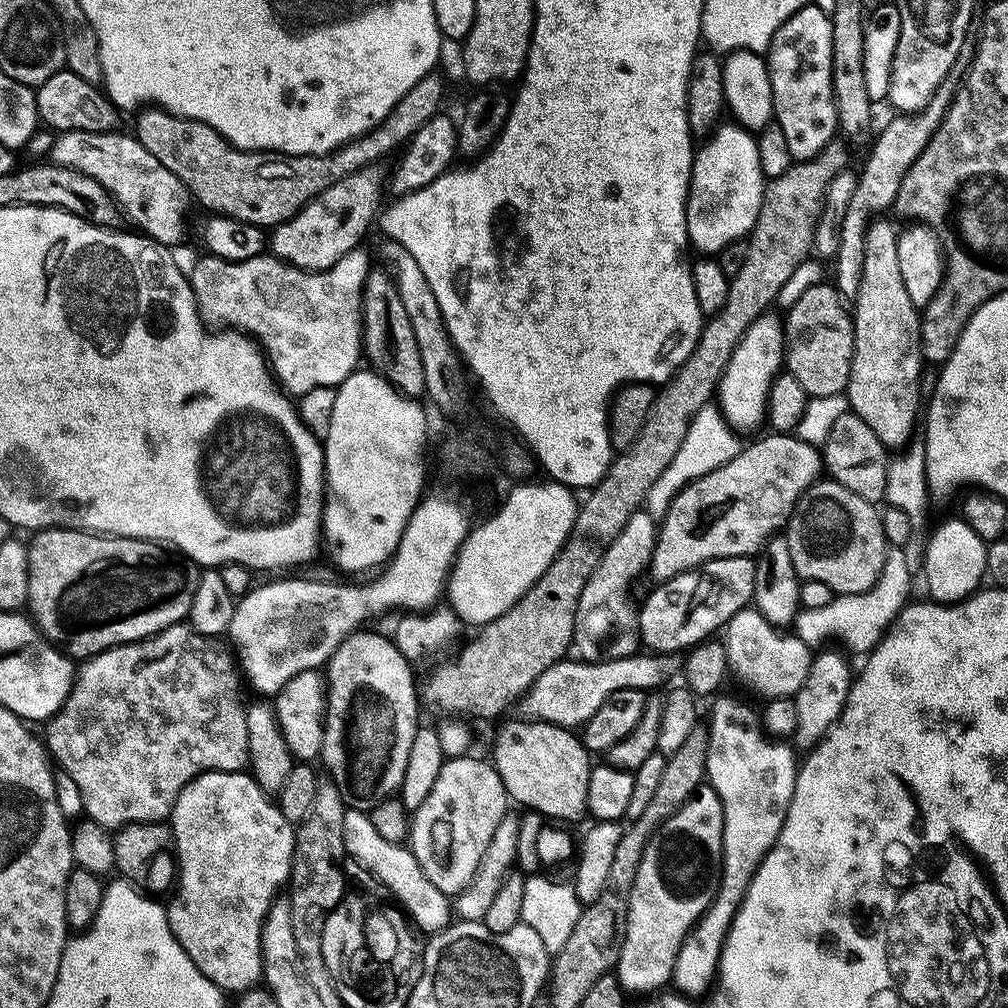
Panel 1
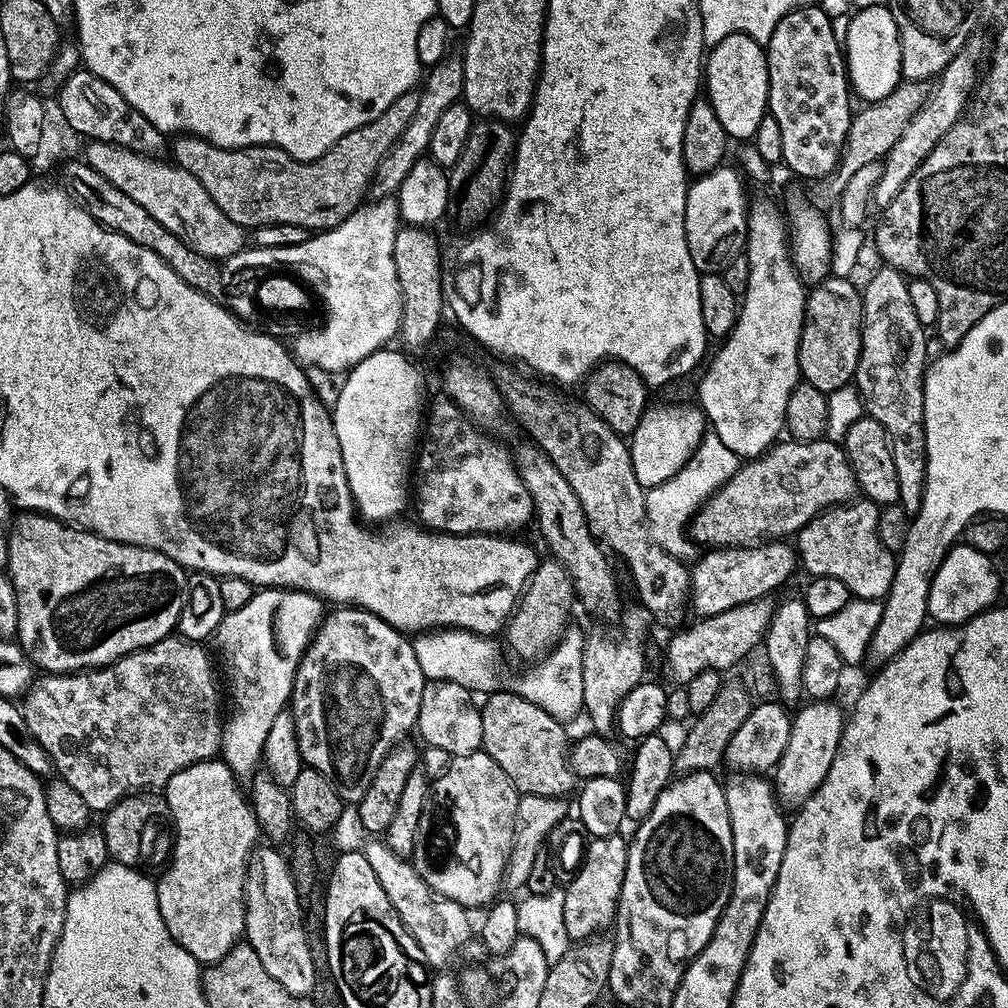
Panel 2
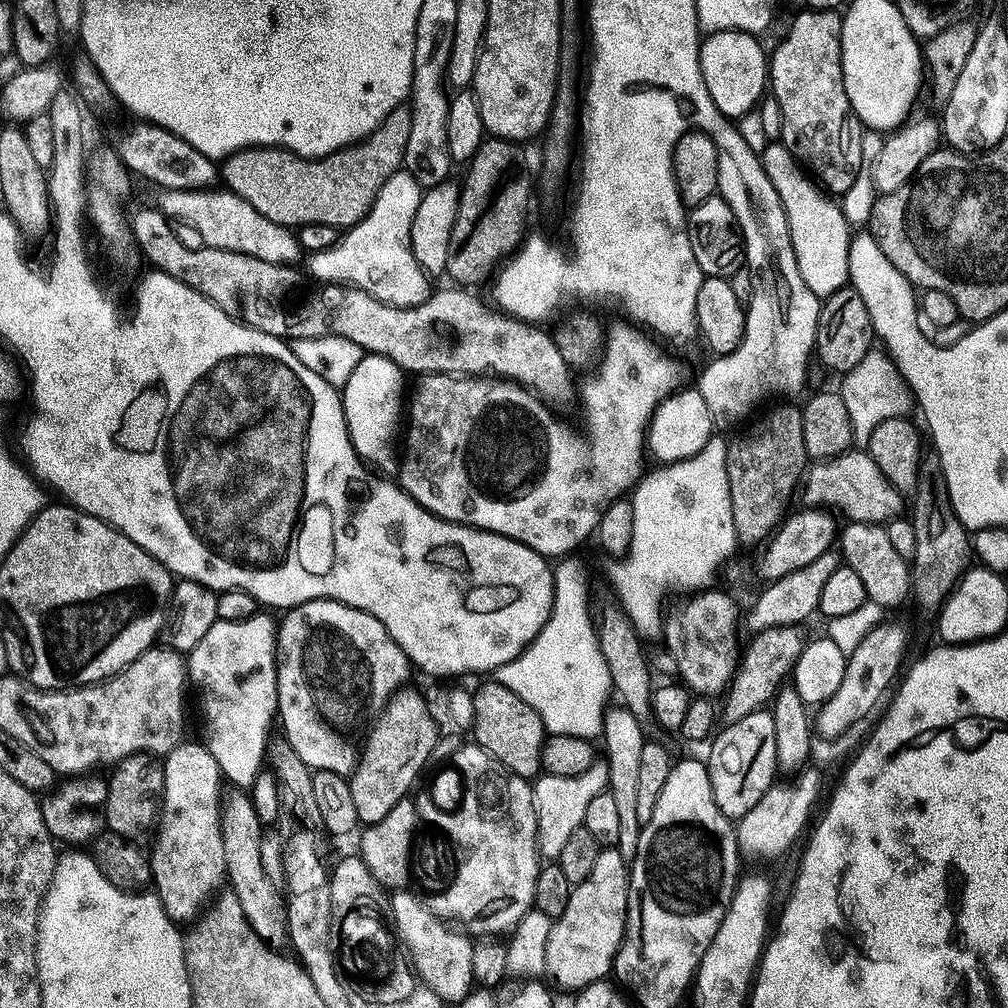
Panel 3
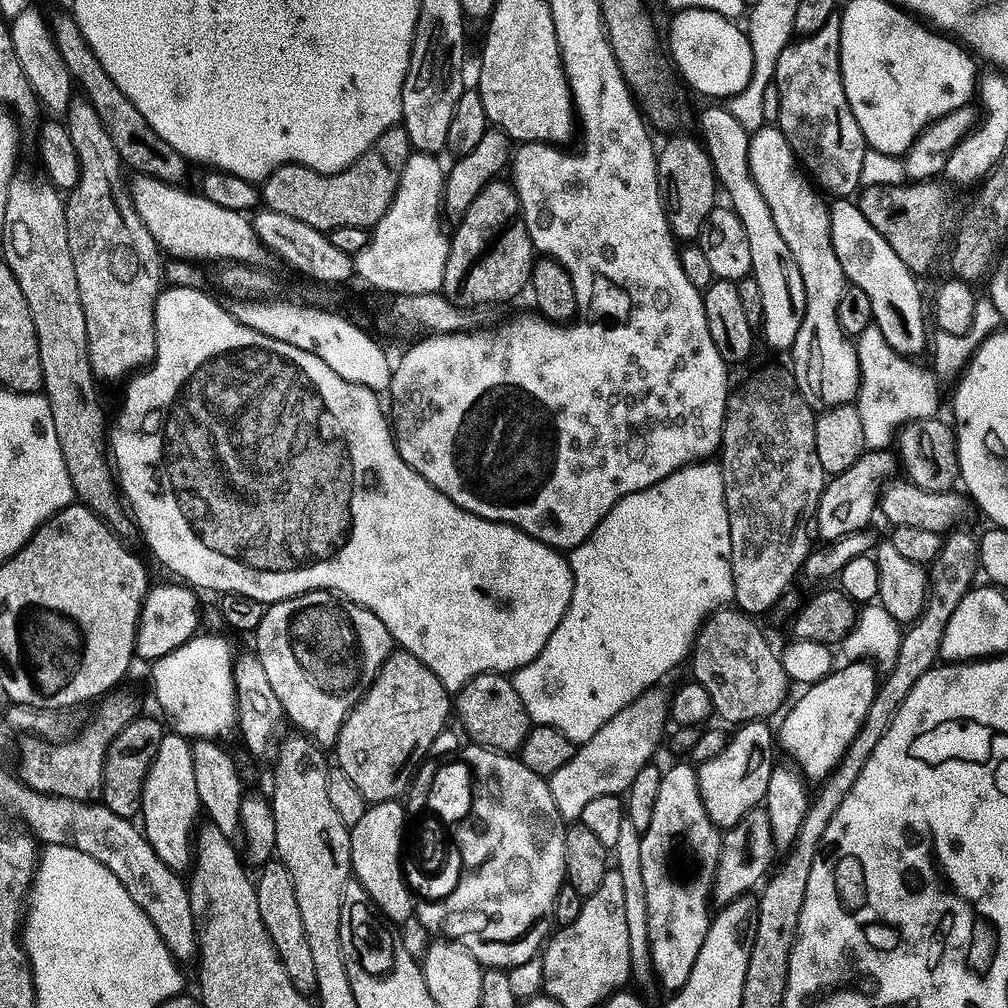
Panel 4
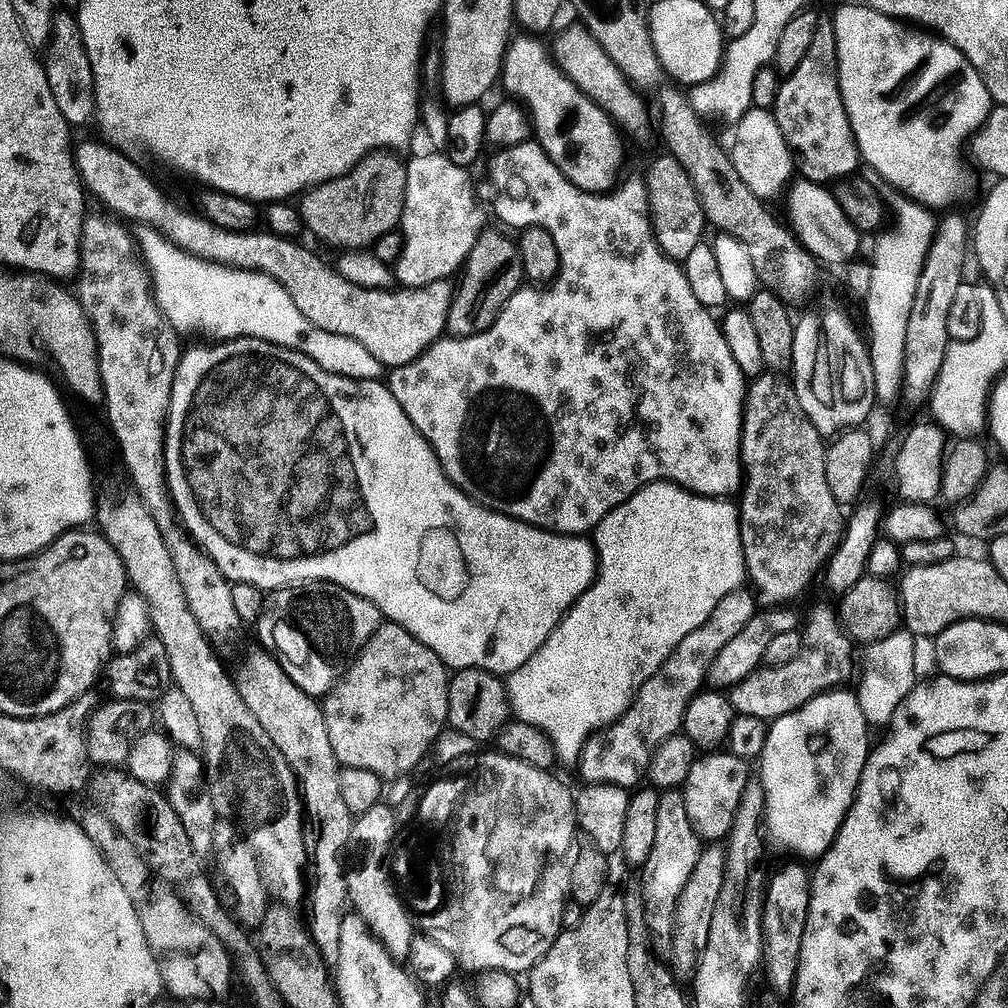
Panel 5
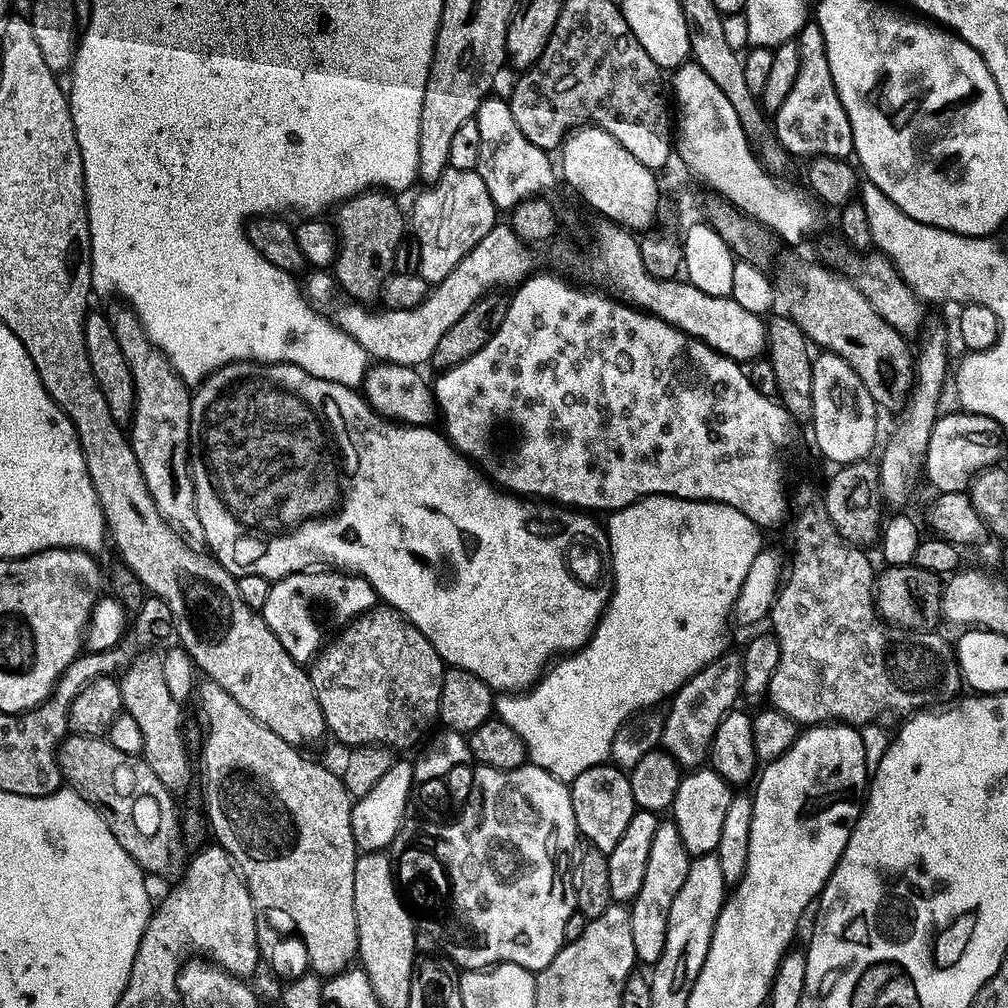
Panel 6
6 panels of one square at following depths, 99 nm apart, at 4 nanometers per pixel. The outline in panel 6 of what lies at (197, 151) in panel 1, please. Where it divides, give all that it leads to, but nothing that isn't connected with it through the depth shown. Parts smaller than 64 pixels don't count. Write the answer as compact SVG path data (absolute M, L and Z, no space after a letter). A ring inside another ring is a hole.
M380 190L364 193L363 196L355 196L347 200L345 204L335 209L334 227L336 235L340 238L340 255L336 257L334 265L334 279L339 287L349 295L351 301L359 302L365 306L372 306L381 299L384 291L384 283L393 276L396 271L395 256L399 244L406 237L404 231L404 212L396 205L397 197L385 194Z

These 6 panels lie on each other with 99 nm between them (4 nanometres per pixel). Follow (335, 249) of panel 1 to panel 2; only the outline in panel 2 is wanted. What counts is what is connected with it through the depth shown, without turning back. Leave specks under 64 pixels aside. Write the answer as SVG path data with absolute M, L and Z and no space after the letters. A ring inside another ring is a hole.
M446 58L435 65L429 72L429 78L425 79L421 96L419 98L418 112L414 114L414 119L410 126L406 128L399 143L392 148L390 154L382 160L376 171L373 180L372 194L375 199L387 199L397 195L406 178L409 177L410 170L423 159L429 151L433 132L440 122L440 118L454 104L459 103L464 94L465 70L461 59Z

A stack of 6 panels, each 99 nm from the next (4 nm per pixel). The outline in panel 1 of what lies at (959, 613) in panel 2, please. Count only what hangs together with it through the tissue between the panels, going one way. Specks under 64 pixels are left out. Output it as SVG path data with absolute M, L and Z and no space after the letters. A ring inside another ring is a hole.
M963 519L948 520L932 532L926 550L924 579L935 603L959 604L975 595L987 579L988 547Z

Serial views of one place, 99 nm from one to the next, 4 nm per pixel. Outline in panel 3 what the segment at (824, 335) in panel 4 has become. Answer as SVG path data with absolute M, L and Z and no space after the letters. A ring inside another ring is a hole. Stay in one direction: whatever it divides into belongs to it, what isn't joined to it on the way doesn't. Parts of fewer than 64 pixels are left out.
M782 142L769 143L760 157L767 177L780 195L786 218L789 219L794 254L797 255L803 281L821 298L830 297L838 290L849 287L850 250L854 229L848 225L843 210L837 205L839 203L827 195L822 196L823 191Z

